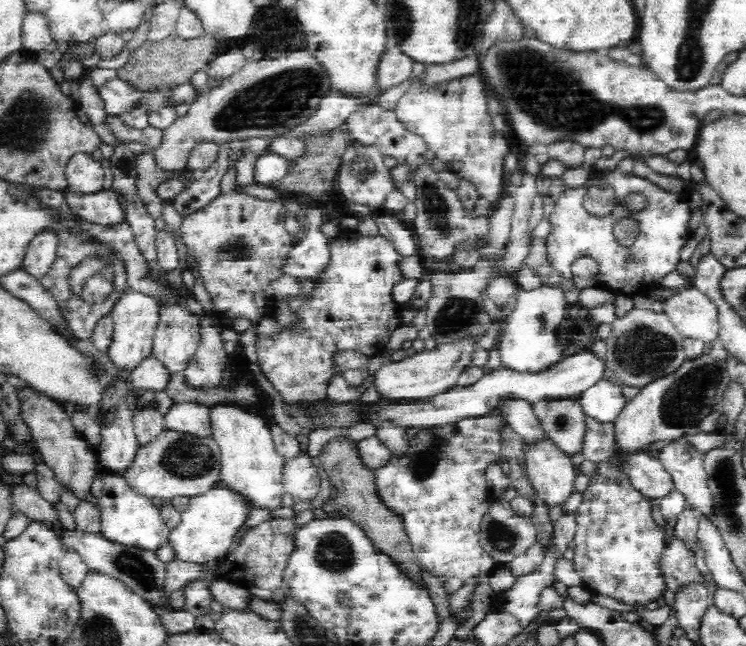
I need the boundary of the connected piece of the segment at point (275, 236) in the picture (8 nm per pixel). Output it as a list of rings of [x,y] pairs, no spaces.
[[[246,191],[218,196],[204,208],[180,220],[179,234],[189,254],[199,263],[199,272],[212,306],[233,320],[244,316],[252,322],[273,314],[273,304],[262,297],[262,286],[278,278],[281,258],[294,245],[285,231],[286,211],[282,201],[260,200]]]

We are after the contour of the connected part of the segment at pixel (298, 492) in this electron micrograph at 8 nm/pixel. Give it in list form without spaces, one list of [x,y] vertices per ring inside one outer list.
[[[302,454],[284,460],[282,486],[286,494],[298,502],[312,501],[319,491],[319,475],[312,465],[311,457]]]

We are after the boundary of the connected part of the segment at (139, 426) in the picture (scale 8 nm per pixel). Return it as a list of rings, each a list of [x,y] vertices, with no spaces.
[[[132,404],[131,412],[133,429],[141,445],[152,441],[165,429],[164,415],[156,404],[144,404],[140,408],[134,408]]]

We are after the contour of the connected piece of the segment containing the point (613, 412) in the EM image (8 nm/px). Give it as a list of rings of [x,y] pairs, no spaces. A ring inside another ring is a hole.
[[[611,379],[600,380],[600,383],[582,392],[576,400],[582,413],[598,423],[614,423],[626,402],[623,390]]]

